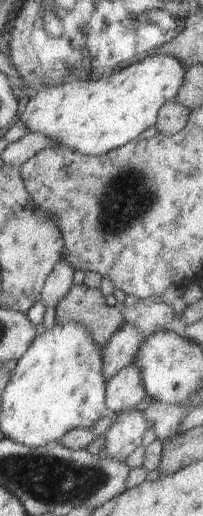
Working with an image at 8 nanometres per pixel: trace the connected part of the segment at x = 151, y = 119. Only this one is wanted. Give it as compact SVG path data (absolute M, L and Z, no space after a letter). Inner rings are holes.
M171 55L150 56L142 62L114 71L108 78L98 77L81 80L69 78L58 86L45 87L38 94L31 94L30 100L19 120L25 123L32 134L44 134L57 145L68 146L82 156L100 156L136 140L146 130L156 125L160 108L177 99L180 86L184 82L186 67Z

